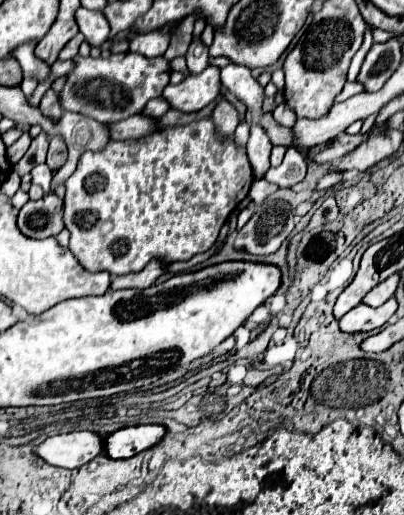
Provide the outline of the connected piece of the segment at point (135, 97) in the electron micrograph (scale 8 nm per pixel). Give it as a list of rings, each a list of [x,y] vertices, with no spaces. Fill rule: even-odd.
[[[111,54],[109,58],[73,58],[75,68],[67,74],[65,86],[59,92],[59,102],[63,110],[77,112],[89,116],[99,122],[119,122],[121,118],[129,118],[139,114],[145,104],[157,96],[165,88],[165,58],[145,58],[141,54]],[[141,82],[141,88],[135,84]]]

